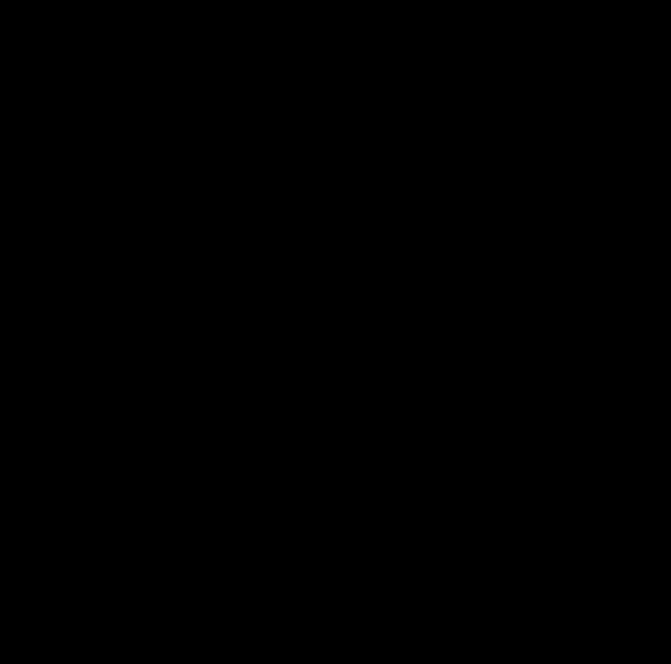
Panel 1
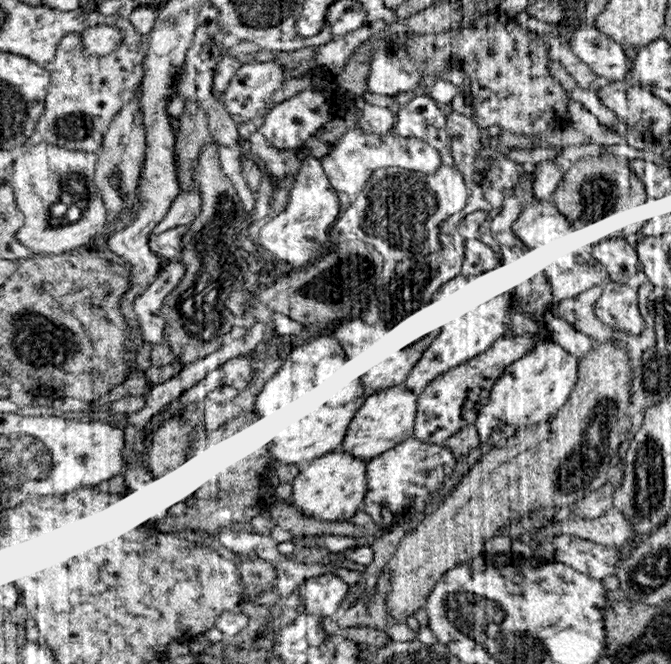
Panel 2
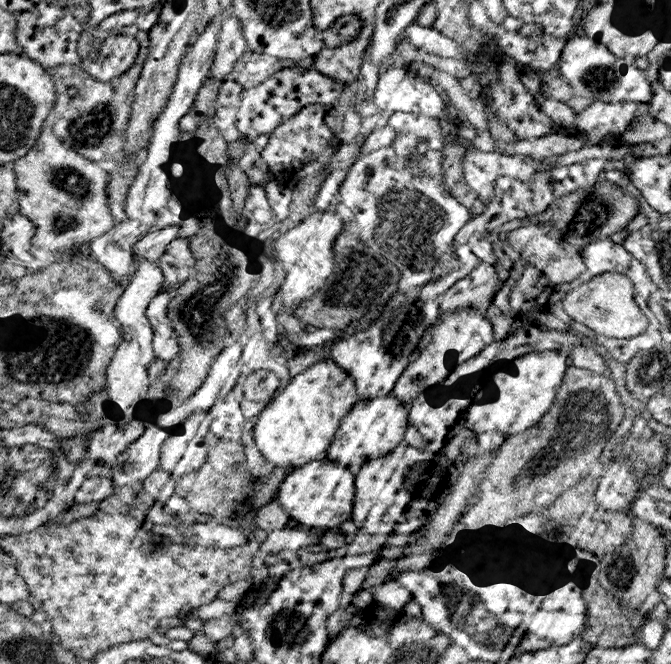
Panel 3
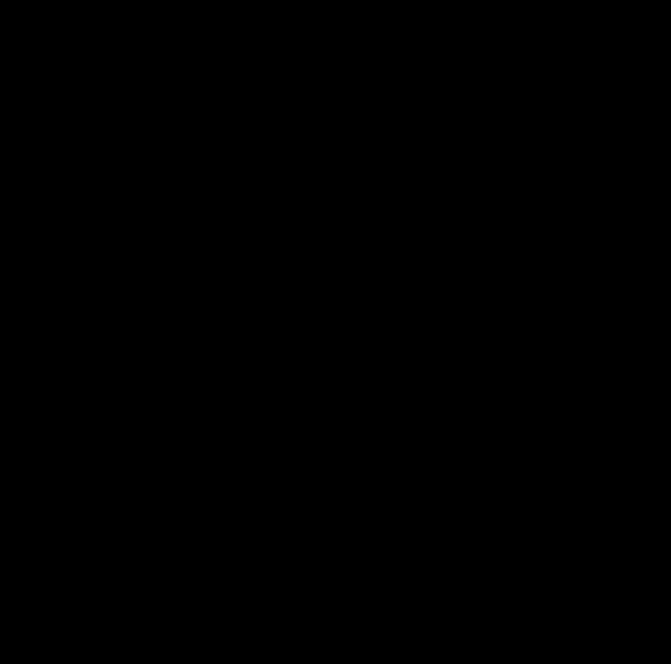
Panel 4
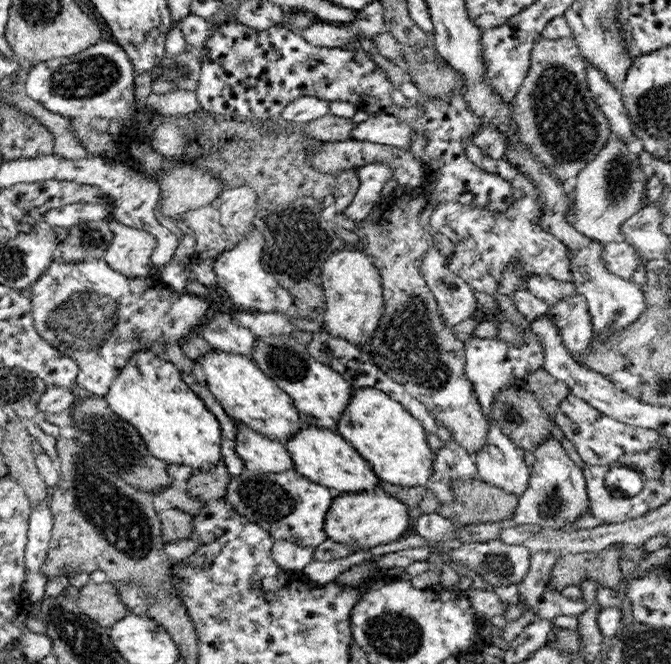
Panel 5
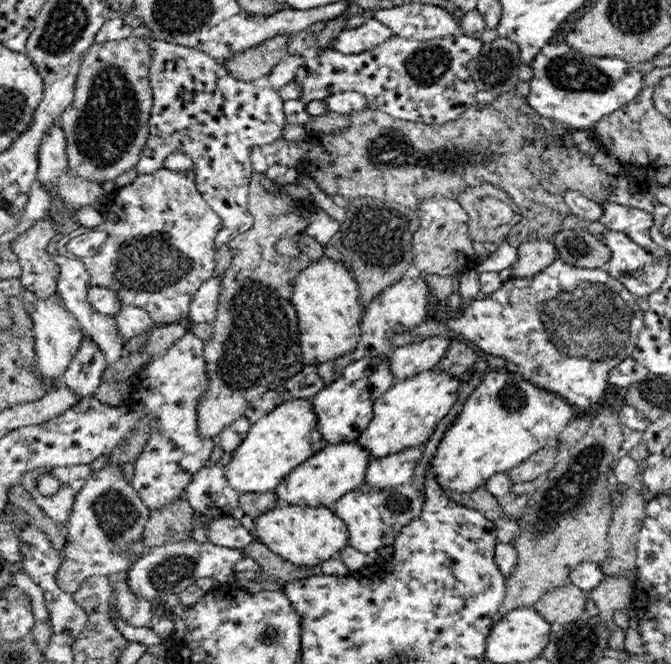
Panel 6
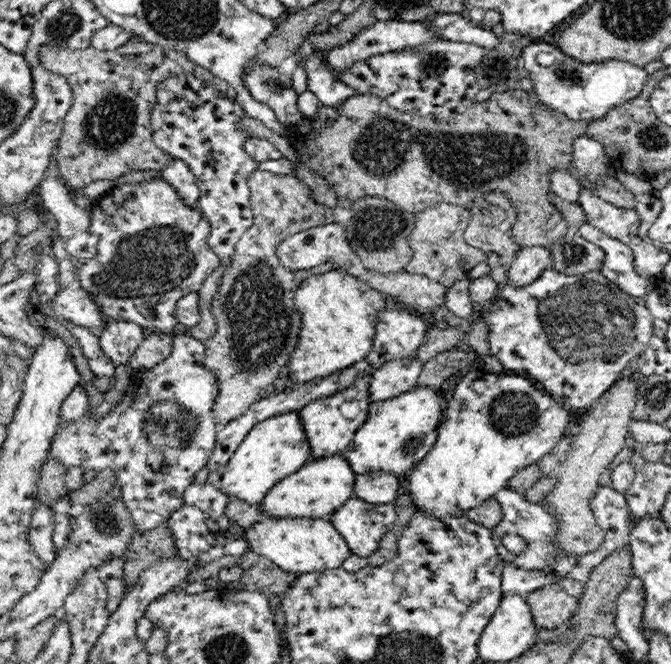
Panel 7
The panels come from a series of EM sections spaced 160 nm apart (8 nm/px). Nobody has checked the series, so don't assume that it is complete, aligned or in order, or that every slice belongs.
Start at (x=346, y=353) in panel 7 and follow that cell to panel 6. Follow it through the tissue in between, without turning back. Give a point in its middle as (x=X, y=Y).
(x=329, y=302)

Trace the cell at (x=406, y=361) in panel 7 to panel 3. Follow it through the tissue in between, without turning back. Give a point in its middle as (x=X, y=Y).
(x=476, y=291)

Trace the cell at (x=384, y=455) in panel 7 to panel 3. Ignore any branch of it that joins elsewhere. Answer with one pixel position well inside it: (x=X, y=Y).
(x=460, y=337)

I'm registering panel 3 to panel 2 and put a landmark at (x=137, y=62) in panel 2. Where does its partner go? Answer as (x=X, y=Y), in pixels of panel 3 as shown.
(x=143, y=73)

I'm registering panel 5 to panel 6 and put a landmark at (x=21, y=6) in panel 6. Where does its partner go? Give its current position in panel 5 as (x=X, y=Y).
(x=649, y=6)

